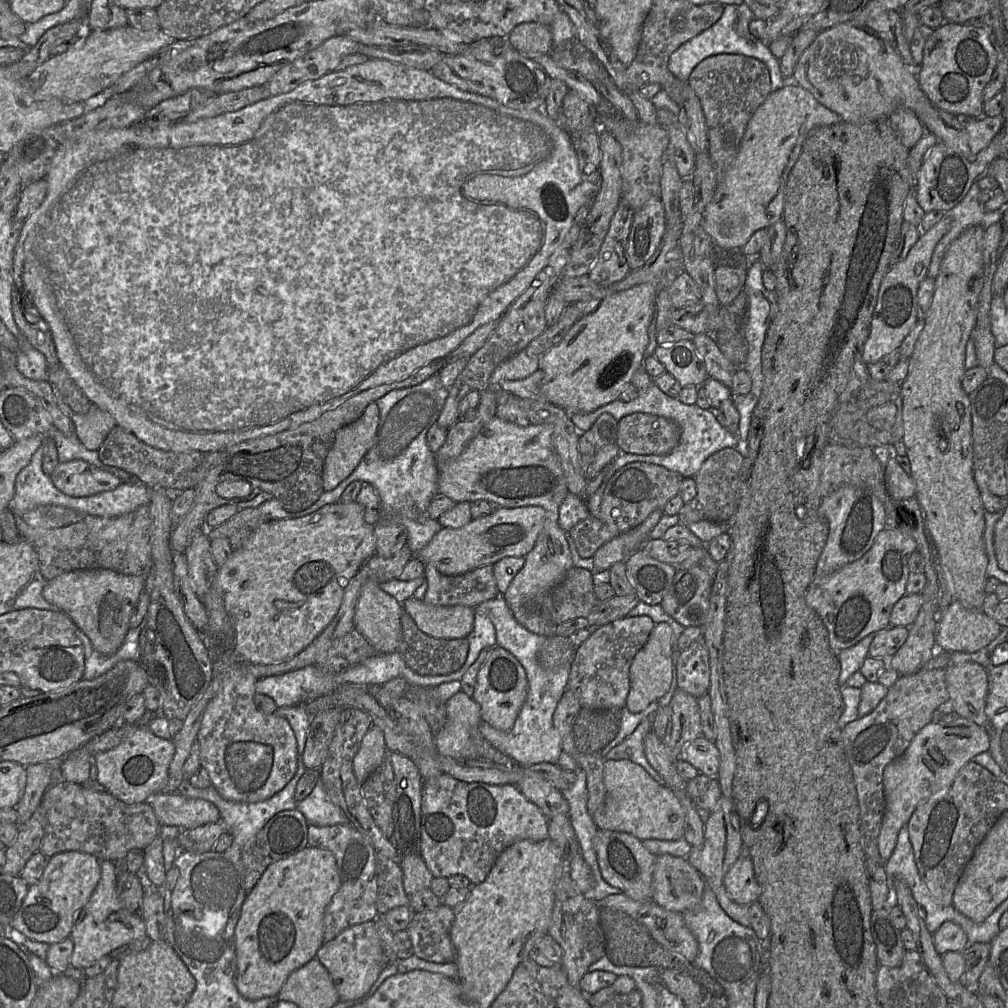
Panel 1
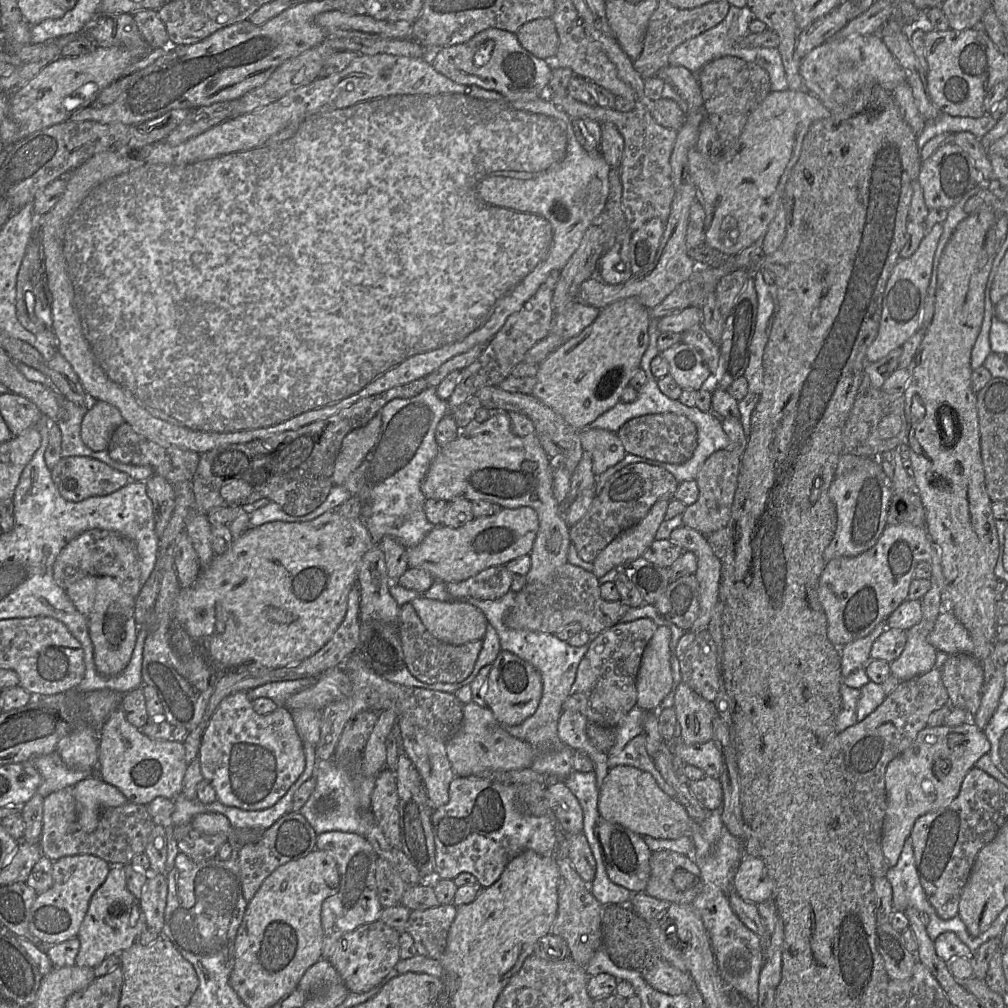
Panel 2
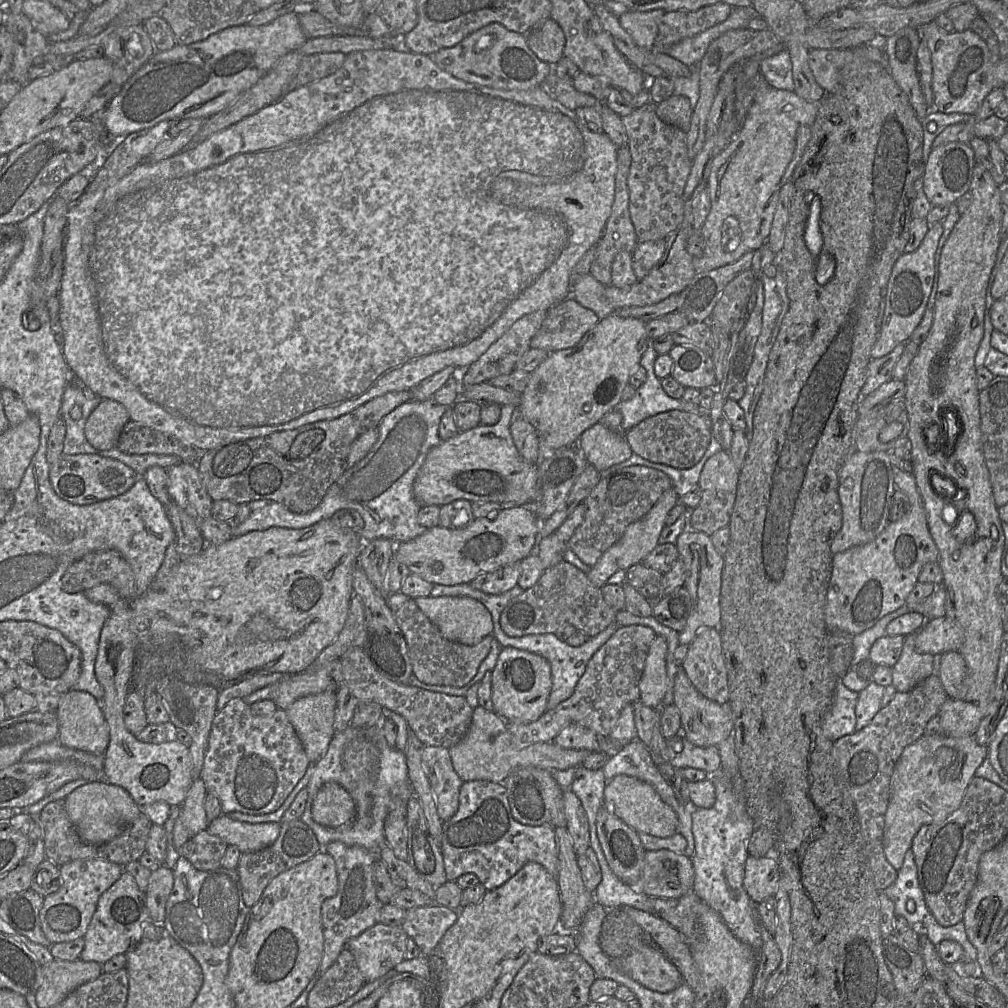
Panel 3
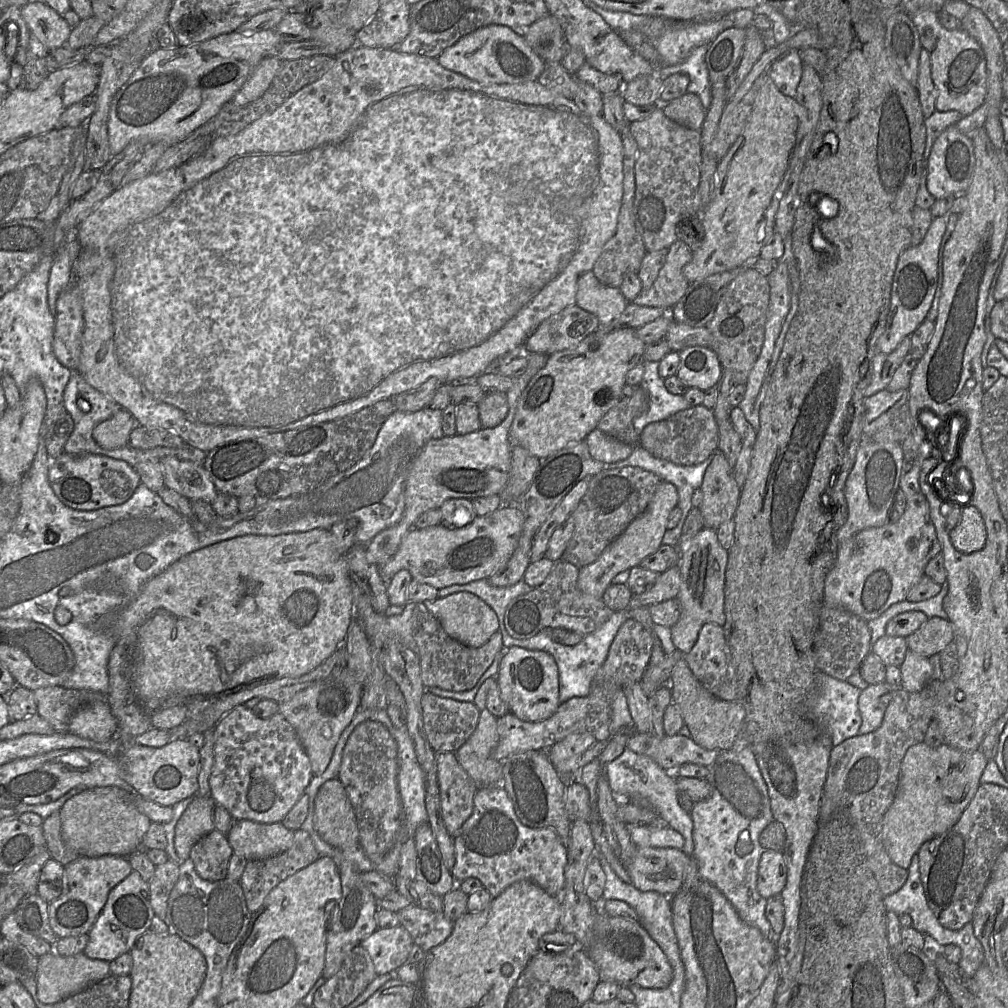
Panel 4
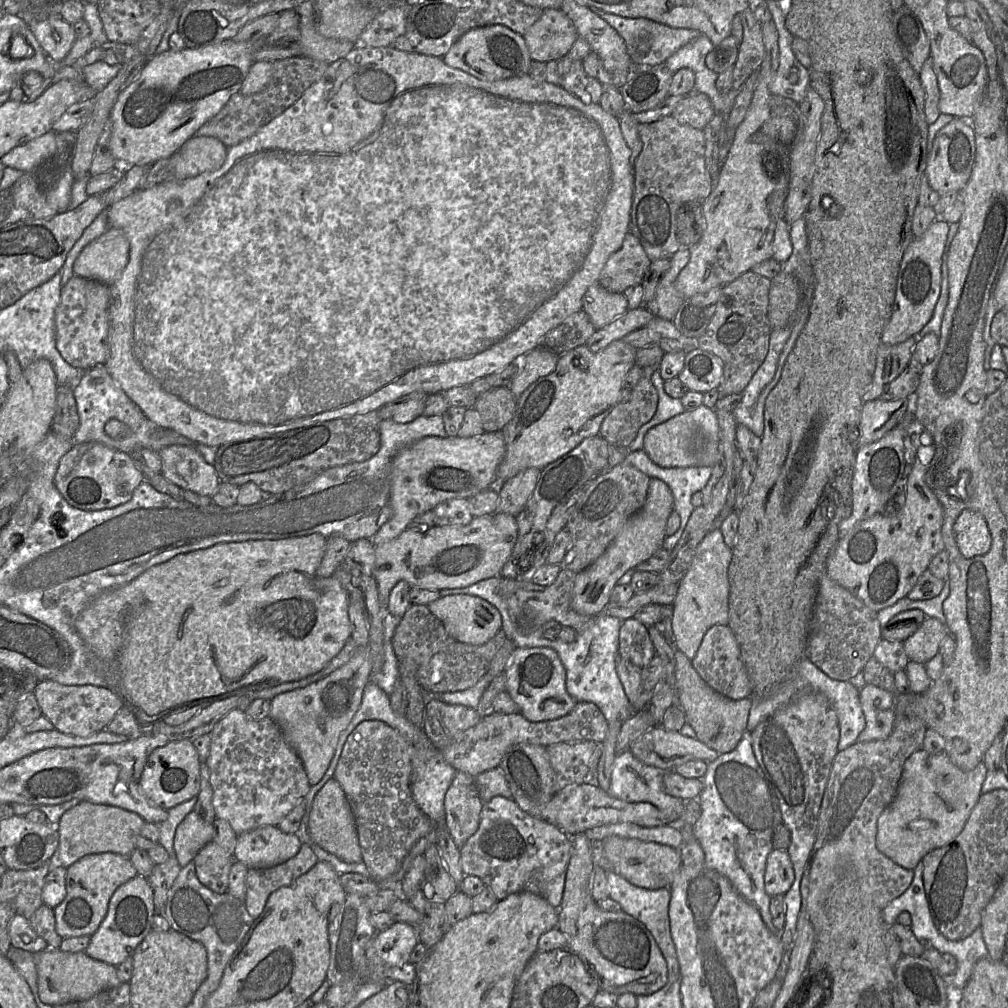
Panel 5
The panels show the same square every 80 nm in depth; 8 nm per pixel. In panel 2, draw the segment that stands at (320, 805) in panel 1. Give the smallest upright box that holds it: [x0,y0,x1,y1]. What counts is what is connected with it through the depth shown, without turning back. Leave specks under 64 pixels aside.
[299,758,376,837]

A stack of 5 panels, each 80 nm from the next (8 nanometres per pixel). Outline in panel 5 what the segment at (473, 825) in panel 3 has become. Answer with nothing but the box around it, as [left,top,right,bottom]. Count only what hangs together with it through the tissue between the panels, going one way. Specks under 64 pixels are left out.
[460,796,572,909]

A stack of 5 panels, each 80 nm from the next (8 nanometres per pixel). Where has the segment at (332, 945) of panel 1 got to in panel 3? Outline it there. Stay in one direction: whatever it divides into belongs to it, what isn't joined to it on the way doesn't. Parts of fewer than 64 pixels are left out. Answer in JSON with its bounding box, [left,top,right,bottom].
[344,922,409,982]

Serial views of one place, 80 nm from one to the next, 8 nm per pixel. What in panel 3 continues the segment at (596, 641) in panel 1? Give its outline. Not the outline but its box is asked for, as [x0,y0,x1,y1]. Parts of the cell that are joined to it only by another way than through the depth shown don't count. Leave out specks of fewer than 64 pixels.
[506,624,655,747]

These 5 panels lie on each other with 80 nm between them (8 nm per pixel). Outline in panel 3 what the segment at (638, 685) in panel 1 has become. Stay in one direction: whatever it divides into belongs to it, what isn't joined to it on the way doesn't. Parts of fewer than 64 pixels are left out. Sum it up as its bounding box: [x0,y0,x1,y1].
[639,635,668,708]

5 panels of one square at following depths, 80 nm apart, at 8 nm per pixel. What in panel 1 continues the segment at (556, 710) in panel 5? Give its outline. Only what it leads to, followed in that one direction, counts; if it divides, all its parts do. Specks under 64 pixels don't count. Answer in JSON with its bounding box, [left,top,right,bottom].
[472,647,527,732]

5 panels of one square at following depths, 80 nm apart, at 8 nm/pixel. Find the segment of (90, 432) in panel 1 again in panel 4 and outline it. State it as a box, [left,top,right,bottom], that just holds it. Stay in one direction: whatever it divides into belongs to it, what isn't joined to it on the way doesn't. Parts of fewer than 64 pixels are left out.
[92,408,138,449]

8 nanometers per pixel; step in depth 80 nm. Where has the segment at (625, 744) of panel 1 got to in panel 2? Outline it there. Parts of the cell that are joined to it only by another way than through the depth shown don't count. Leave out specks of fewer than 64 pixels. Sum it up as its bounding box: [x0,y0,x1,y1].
[608,733,676,799]

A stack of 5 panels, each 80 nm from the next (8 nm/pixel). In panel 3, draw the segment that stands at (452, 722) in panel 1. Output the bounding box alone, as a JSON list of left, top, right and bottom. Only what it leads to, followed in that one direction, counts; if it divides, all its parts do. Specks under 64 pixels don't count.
[448,706,591,783]

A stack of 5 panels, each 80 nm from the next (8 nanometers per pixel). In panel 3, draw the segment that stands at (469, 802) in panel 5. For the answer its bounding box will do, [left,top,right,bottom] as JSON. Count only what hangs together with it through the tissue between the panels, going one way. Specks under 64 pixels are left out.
[421,745,463,821]

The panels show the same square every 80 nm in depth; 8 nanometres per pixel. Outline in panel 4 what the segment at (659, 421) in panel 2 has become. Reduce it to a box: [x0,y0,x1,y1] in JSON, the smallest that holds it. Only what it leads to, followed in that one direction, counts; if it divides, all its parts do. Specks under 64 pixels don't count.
[657,406,718,466]

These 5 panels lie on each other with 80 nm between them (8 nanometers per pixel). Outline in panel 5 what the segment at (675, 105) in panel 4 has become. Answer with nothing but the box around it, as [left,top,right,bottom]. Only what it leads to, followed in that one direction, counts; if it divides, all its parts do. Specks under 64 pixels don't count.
[671,91,715,131]

